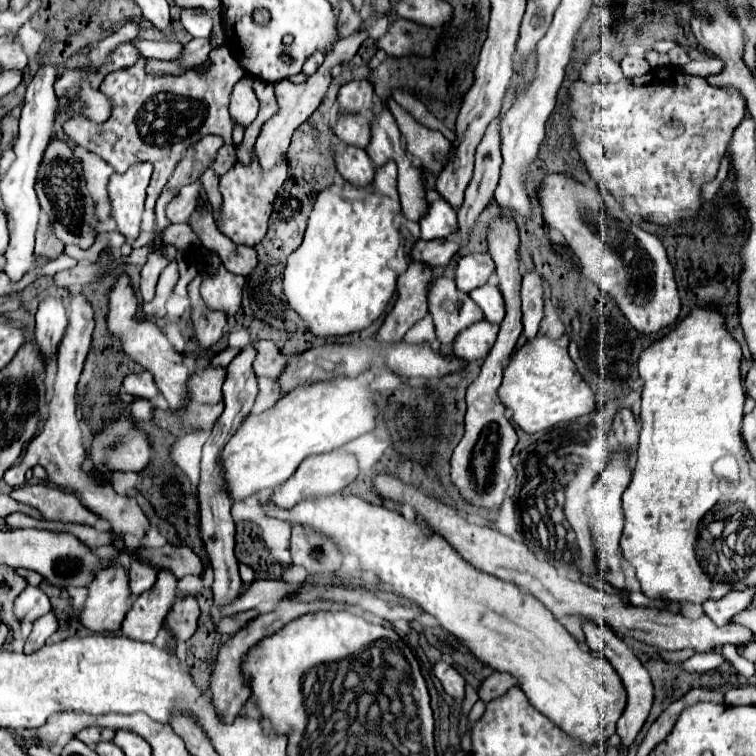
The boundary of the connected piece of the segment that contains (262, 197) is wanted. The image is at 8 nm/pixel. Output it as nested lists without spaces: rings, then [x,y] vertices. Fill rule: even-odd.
[[[252,153],[252,161],[248,165],[236,161],[236,165],[230,171],[226,171],[218,183],[218,189],[222,195],[222,207],[218,213],[212,213],[212,215],[220,231],[226,237],[230,237],[236,245],[254,247],[256,243],[260,243],[268,231],[268,219],[273,212],[274,199],[278,195],[278,189],[284,185],[286,177],[288,177],[286,159],[280,159],[268,171],[260,167],[256,153]]]

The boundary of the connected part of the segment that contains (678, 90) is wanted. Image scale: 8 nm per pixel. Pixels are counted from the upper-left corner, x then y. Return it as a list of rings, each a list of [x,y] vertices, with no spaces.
[[[680,67],[654,69],[642,77],[630,77],[602,87],[572,81],[568,93],[568,133],[590,175],[626,213],[638,213],[658,225],[676,223],[698,211],[700,187],[716,177],[732,133],[746,113],[744,97],[736,89],[712,87],[704,77],[690,75]]]

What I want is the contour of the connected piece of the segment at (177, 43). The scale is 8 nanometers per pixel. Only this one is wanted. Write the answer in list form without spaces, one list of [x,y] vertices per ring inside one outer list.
[[[138,39],[134,41],[136,47],[140,49],[142,55],[148,57],[156,57],[156,59],[174,59],[176,53],[182,51],[182,41],[180,39],[170,39],[170,41],[146,41],[146,39]]]

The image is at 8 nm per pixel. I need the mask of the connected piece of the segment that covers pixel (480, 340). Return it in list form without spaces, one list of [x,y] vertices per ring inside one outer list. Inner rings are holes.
[[[482,319],[476,325],[470,325],[468,329],[464,329],[460,337],[456,337],[456,341],[452,343],[454,355],[466,359],[468,363],[484,359],[492,349],[496,335],[498,335],[498,325],[492,325],[490,321]]]

